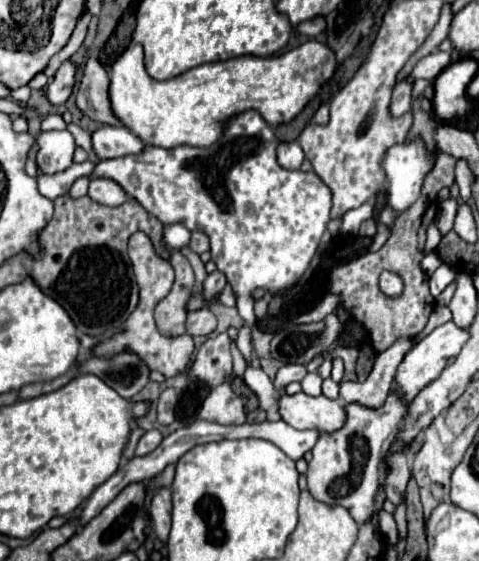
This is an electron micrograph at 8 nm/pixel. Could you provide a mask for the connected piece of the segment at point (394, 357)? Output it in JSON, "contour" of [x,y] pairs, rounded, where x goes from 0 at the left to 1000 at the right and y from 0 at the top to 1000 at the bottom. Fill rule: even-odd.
{"contour":[[[837,601],[812,622],[795,626],[762,683],[712,683],[712,715],[745,715],[762,725],[795,725],[820,690],[820,658],[829,658],[837,636],[858,622],[862,611],[866,601]]]}

